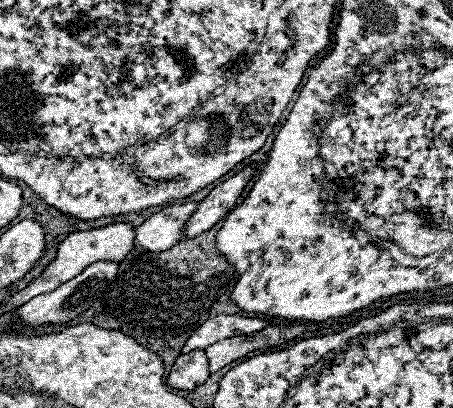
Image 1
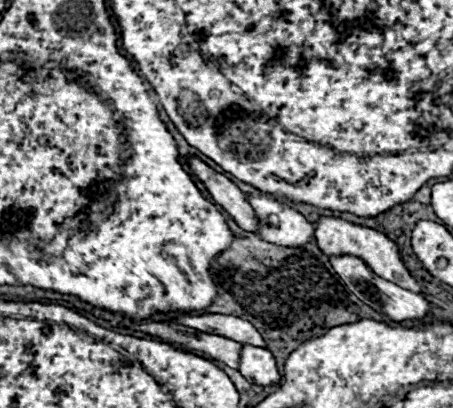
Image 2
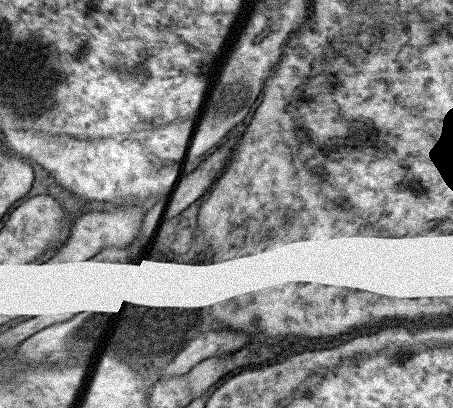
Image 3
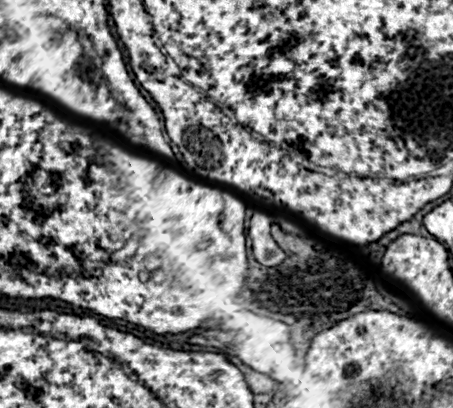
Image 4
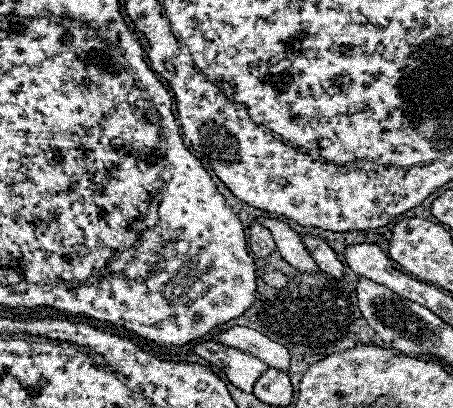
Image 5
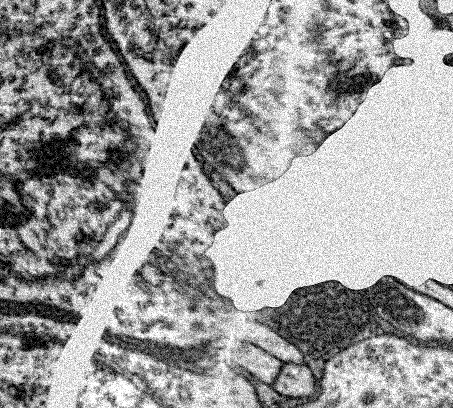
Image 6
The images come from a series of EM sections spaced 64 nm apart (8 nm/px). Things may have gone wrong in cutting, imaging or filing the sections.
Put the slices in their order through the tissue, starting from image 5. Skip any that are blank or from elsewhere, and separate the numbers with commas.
5, 4, 6, 3, 1, 2

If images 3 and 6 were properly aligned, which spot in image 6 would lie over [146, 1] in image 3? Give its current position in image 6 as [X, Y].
[331, 4]

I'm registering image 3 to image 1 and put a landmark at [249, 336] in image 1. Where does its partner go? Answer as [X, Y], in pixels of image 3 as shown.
[235, 350]

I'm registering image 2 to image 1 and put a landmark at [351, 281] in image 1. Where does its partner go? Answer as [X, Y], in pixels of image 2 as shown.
[101, 281]

